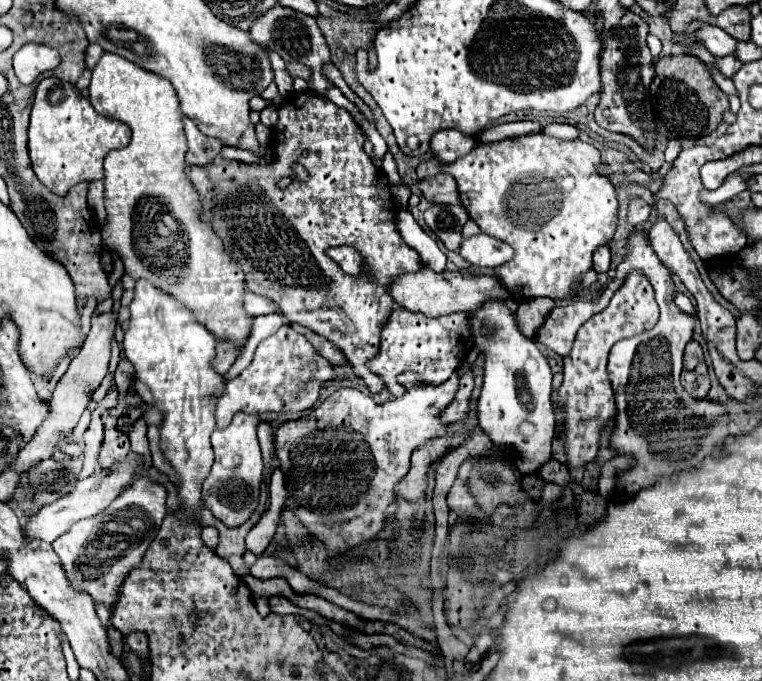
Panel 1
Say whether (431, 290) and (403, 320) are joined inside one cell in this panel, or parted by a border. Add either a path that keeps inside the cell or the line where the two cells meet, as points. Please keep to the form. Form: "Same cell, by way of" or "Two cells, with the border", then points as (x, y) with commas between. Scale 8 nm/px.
Two cells, with the border (398, 307), (408, 311), (420, 312), (431, 318), (461, 312), (471, 314)

